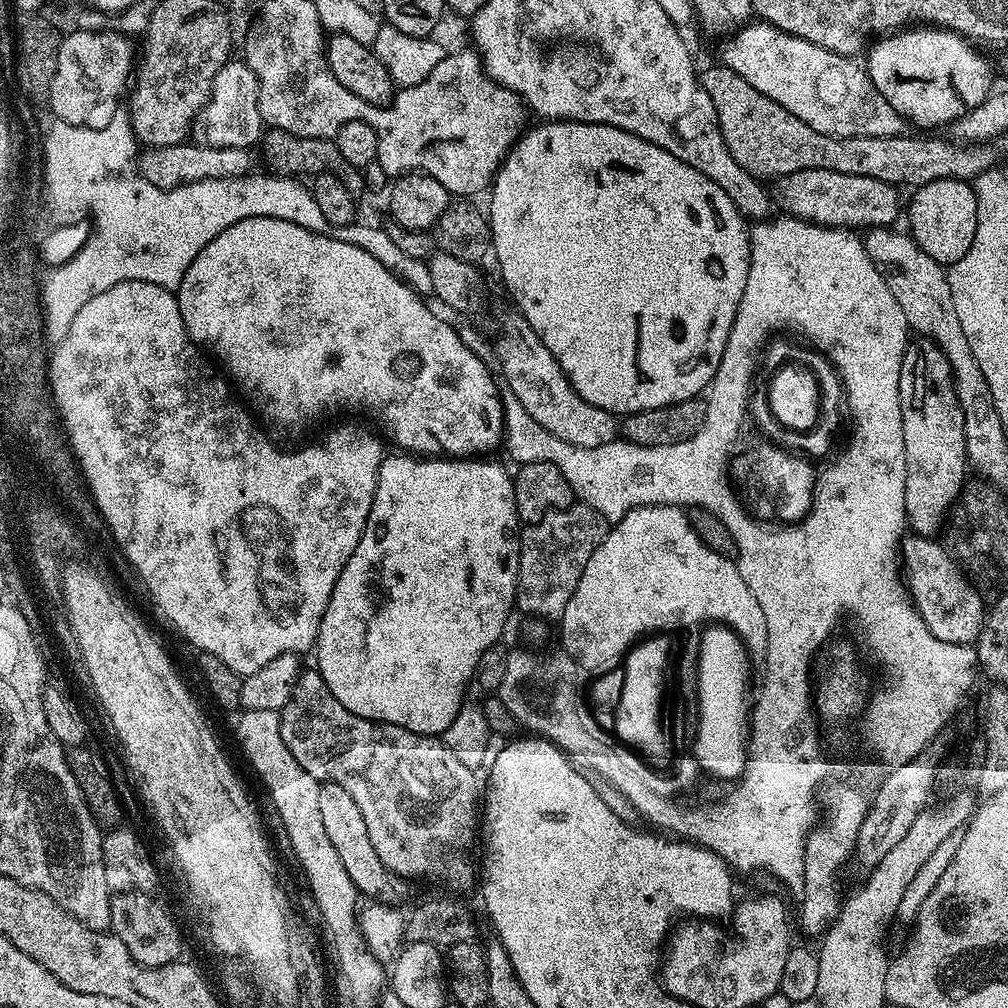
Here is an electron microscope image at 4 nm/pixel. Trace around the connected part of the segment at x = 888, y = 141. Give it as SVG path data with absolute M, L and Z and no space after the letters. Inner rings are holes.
M872 136L872 144L860 144L860 152L856 152L852 160L868 168L868 172L863 172L861 176L870 177L880 184L909 183L910 187L917 188L932 181L946 179L970 182L983 175L995 163L993 154L982 146L961 146L946 138L928 138L922 141L907 136Z

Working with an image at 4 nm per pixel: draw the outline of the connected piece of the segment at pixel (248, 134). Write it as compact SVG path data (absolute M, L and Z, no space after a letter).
M229 59L228 63L222 66L222 70L218 70L213 82L212 95L204 106L203 120L204 136L208 139L205 141L213 148L251 149L252 143L261 139L262 119L257 100L257 80L243 59Z

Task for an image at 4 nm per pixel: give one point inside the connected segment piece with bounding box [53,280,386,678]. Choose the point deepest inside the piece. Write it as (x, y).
(240, 544)

